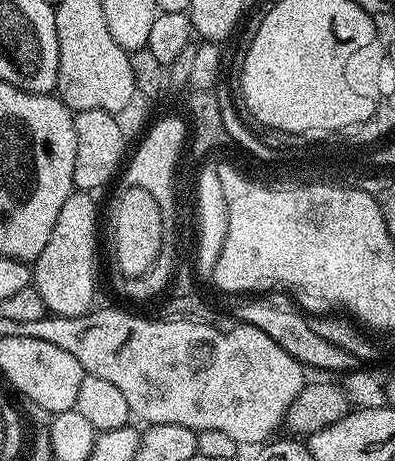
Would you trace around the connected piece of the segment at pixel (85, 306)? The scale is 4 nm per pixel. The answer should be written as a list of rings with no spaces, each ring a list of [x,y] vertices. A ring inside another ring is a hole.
[[[82,190],[72,191],[59,210],[57,220],[51,230],[51,236],[41,254],[34,261],[32,269],[33,287],[41,294],[44,307],[57,316],[83,316],[94,305],[95,270],[93,254],[95,252],[96,197]]]

